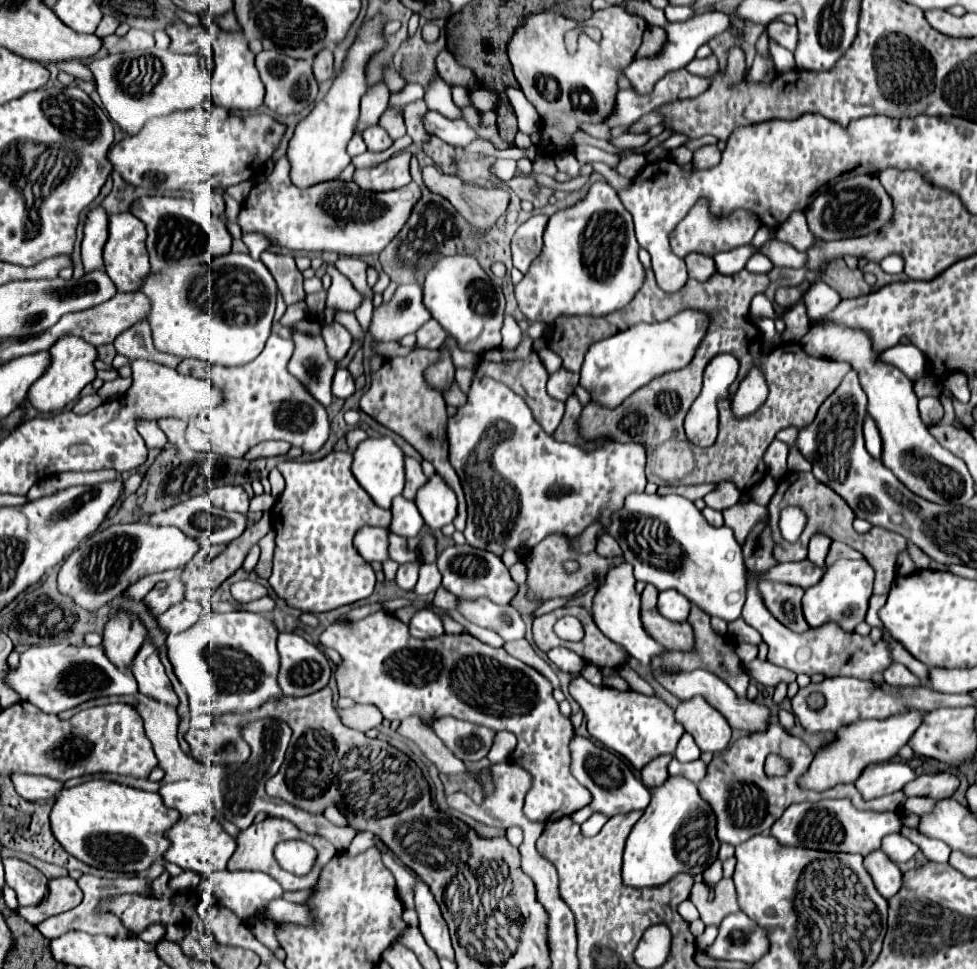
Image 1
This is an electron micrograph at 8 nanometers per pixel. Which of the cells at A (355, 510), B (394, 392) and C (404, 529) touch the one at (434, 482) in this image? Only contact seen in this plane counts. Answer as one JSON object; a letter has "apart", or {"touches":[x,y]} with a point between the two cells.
{"A":"apart","B":{"touches":[454,493]},"C":{"touches":[419,512]}}

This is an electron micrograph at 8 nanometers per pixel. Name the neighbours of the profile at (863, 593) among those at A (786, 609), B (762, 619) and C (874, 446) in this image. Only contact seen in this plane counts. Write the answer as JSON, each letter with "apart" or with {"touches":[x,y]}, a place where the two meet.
{"A":{"touches":[802,610]},"B":{"touches":[834,623]},"C":"apart"}

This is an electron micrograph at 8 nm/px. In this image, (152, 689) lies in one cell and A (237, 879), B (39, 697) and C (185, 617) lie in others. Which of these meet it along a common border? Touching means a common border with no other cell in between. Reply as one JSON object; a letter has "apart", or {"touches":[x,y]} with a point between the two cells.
{"A":"apart","B":{"touches":[134,677]},"C":"apart"}

